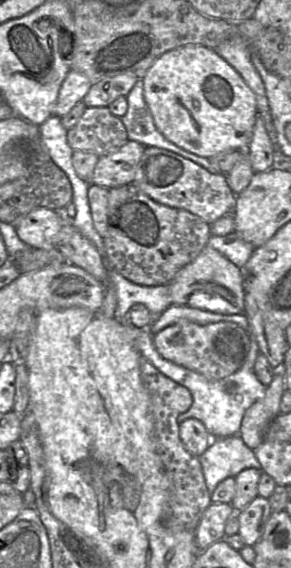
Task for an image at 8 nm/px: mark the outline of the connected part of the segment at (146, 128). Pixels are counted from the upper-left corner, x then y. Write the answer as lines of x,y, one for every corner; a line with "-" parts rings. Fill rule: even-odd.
143,78
137,82
126,96
128,108
121,120
126,128
128,140
141,143
145,147
157,147
178,154
205,168
213,174
221,171
208,158
197,156
168,141
156,128
151,112
143,96

